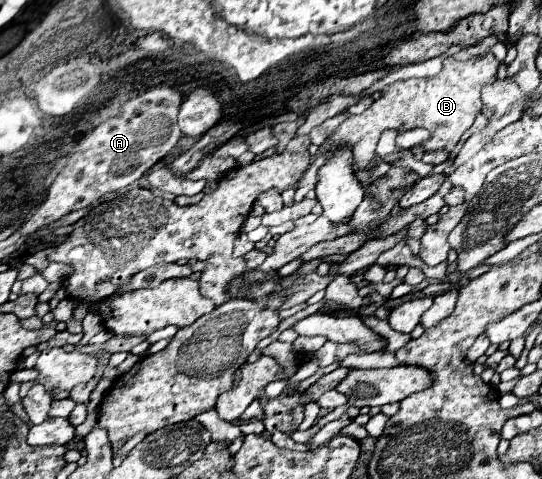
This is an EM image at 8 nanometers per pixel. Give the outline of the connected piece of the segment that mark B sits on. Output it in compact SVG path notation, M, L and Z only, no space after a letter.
M485 53L479 59L475 57L475 59L469 59L469 61L455 61L453 57L447 57L445 63L443 63L441 73L435 75L435 77L407 79L407 81L397 81L397 83L385 87L381 99L377 99L361 115L349 115L337 127L337 131L329 137L329 143L333 145L333 149L325 151L323 155L319 155L311 163L307 173L297 183L293 203L303 201L307 191L315 189L319 167L325 163L327 157L333 155L333 151L337 147L351 147L353 157L355 157L355 169L369 169L371 163L375 161L375 147L377 147L379 135L385 129L393 129L393 131L401 133L401 131L425 127L433 133L433 137L429 141L421 143L421 147L425 151L439 151L439 149L453 151L455 145L459 143L461 135L473 125L475 117L481 113L481 105L483 105L481 103L481 89L495 81L497 67L499 67L499 61L491 53Z

